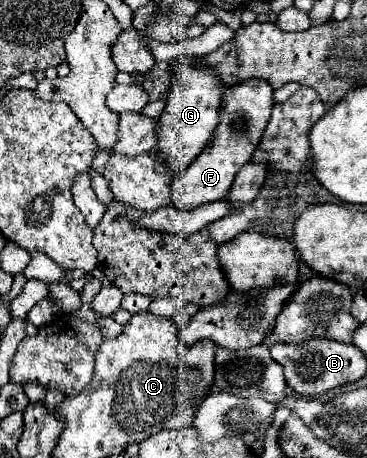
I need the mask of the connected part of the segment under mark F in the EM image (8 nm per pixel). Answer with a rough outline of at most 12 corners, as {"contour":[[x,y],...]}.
{"contour":[[273,87],[225,89],[219,125],[171,197],[183,211],[225,199],[269,123]]}

